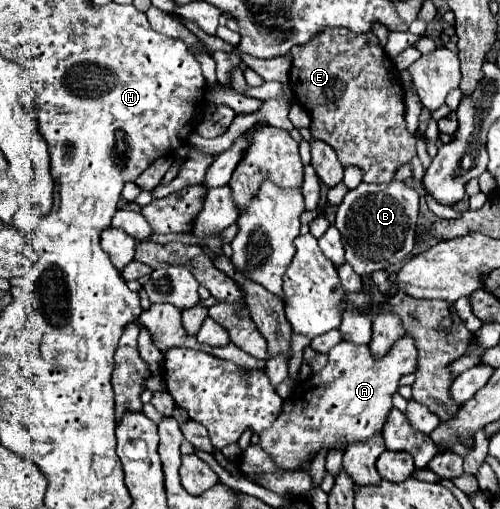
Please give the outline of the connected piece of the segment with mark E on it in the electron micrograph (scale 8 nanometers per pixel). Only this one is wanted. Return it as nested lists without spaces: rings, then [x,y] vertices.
[[[325,27],[305,45],[295,45],[291,49],[291,57],[293,67],[289,71],[289,87],[293,89],[295,101],[309,111],[313,119],[309,127],[313,137],[329,143],[343,165],[361,167],[365,171],[363,181],[391,181],[393,173],[415,155],[415,137],[409,135],[405,127],[405,95],[399,71],[381,49],[375,33],[353,33],[347,27]]]

